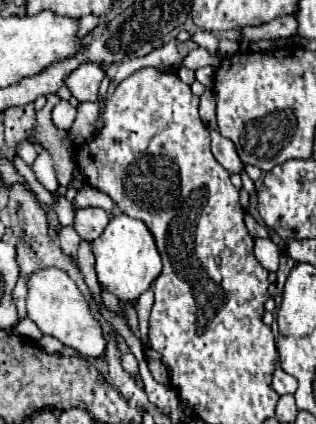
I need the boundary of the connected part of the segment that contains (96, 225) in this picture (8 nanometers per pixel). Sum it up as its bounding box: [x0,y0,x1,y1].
[74,208,112,242]

